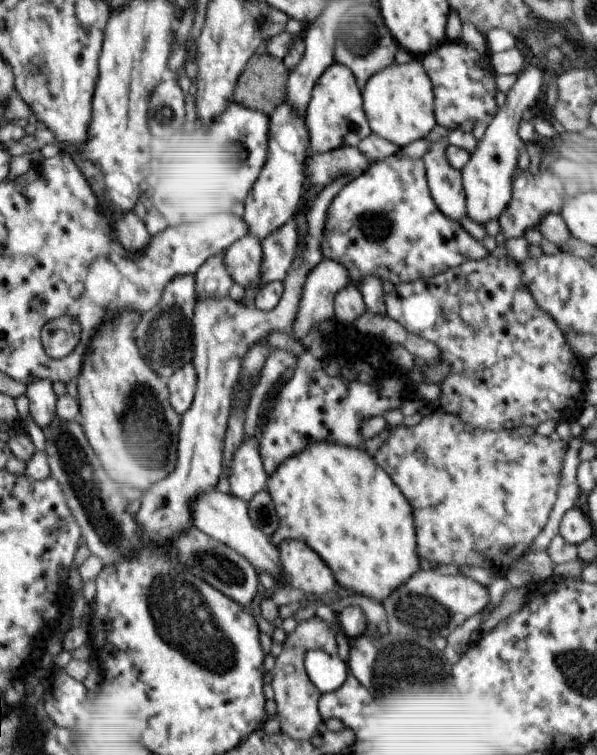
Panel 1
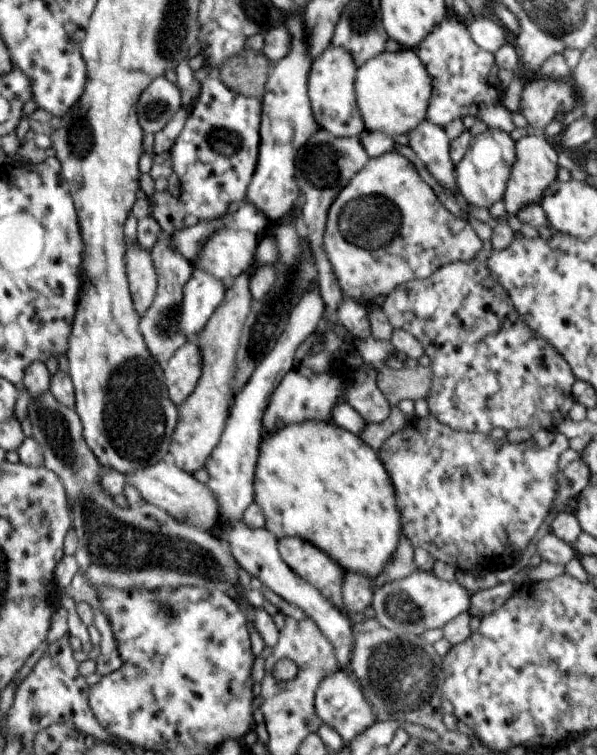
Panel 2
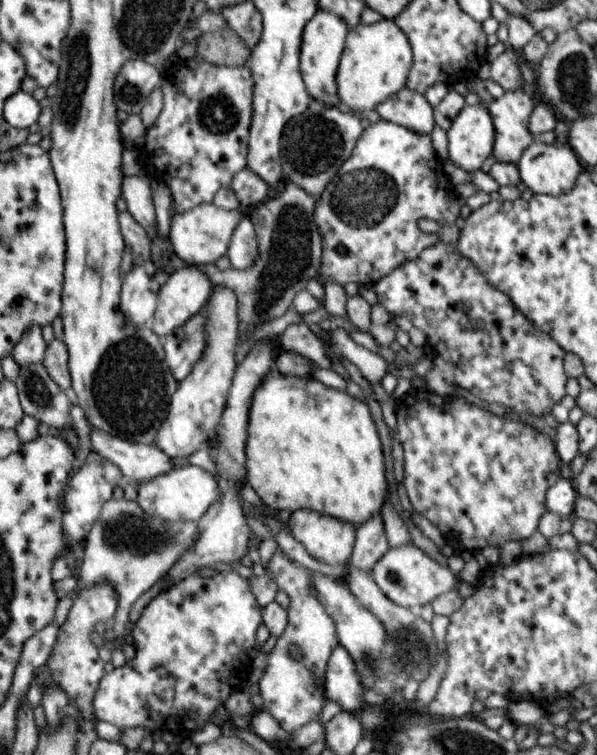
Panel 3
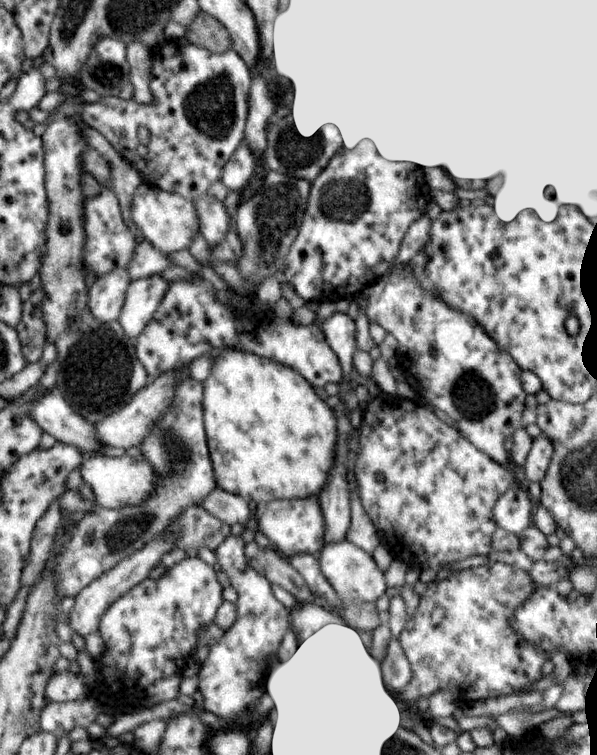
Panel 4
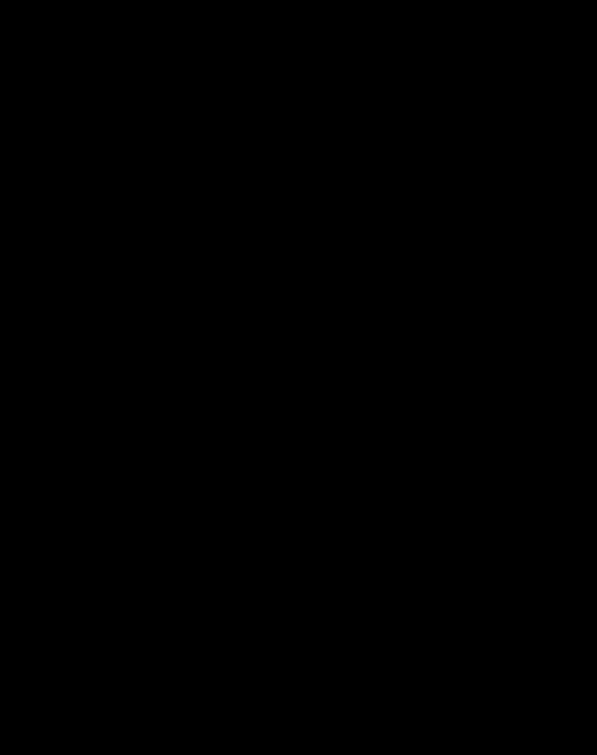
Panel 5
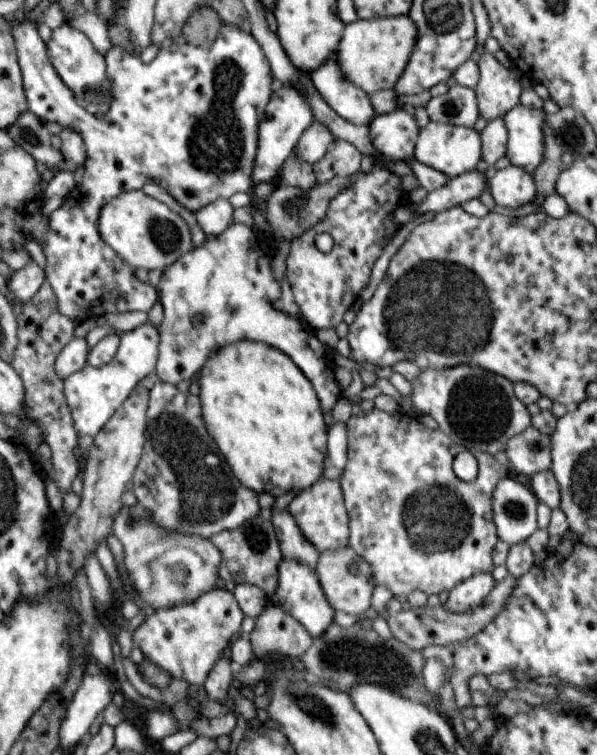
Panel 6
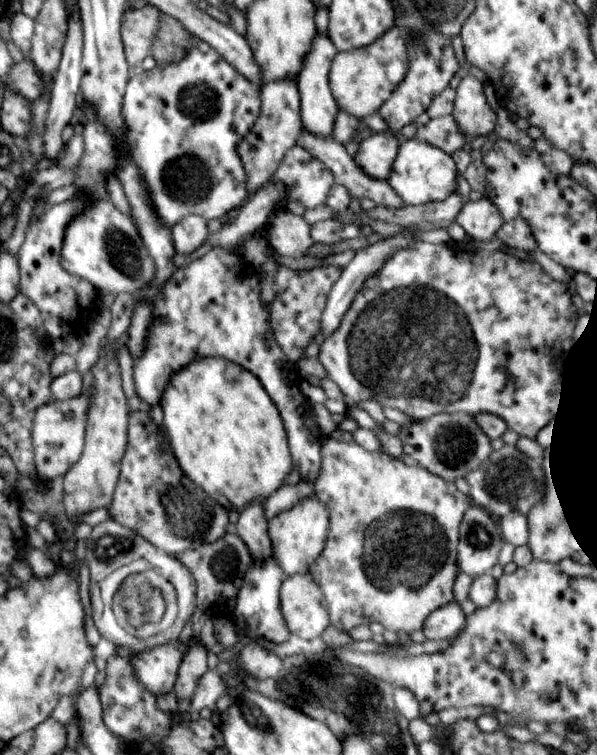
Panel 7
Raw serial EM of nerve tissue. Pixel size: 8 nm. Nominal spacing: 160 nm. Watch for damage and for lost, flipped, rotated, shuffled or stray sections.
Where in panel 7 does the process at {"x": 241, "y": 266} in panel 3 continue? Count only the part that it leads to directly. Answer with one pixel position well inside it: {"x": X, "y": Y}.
{"x": 192, "y": 233}

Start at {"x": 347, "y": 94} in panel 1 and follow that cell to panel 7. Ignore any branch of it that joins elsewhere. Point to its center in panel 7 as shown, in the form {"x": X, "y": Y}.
{"x": 280, "y": 29}

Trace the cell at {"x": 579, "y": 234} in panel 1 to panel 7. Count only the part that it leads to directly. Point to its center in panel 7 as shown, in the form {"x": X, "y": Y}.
{"x": 481, "y": 219}

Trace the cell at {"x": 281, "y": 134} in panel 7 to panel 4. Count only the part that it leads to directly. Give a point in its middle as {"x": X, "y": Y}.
{"x": 238, "y": 171}

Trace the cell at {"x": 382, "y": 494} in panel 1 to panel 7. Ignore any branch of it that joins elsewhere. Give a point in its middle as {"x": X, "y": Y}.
{"x": 227, "y": 435}

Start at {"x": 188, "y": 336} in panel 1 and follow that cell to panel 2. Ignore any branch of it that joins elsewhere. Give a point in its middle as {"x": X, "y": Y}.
{"x": 161, "y": 328}

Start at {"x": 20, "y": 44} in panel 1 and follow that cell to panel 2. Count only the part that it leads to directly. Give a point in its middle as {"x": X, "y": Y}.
{"x": 44, "y": 14}

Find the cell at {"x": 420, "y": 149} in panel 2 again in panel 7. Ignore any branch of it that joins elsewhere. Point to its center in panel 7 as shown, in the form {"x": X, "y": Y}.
{"x": 319, "y": 111}

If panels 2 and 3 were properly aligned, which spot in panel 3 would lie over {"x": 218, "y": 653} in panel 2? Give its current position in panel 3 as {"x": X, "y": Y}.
{"x": 232, "y": 637}

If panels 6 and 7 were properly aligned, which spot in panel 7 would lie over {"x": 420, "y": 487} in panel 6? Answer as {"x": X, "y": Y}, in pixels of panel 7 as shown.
{"x": 397, "y": 521}

